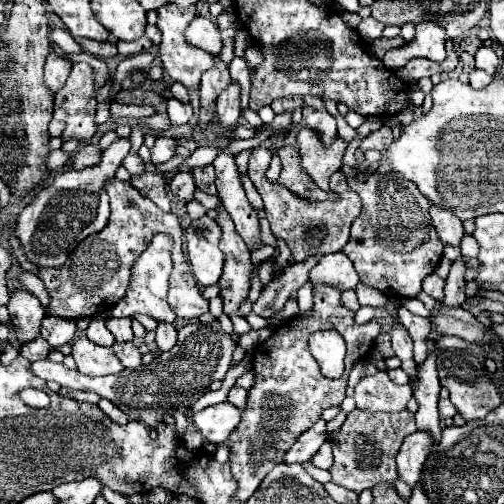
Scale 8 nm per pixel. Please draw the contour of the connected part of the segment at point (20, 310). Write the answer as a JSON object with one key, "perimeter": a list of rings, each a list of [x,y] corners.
{"perimeter":[[[15,290],[15,292],[11,292],[11,300],[9,300],[7,308],[11,314],[11,322],[15,324],[13,338],[19,344],[27,344],[27,342],[35,340],[39,336],[39,326],[45,316],[45,310],[39,304],[39,300],[31,292]]]}

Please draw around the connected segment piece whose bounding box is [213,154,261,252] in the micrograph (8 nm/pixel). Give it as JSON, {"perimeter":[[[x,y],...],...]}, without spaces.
{"perimeter":[[[219,154],[213,162],[215,166],[215,184],[217,184],[217,196],[221,198],[225,210],[231,214],[235,228],[239,236],[245,240],[247,248],[259,250],[261,248],[261,228],[259,228],[259,216],[249,204],[237,166],[235,166],[235,156],[229,154]]]}

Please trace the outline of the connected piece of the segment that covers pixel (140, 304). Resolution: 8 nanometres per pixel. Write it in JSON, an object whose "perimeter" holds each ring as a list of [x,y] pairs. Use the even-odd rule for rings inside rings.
{"perimeter":[[[155,236],[153,242],[147,246],[147,250],[135,260],[133,264],[133,274],[131,274],[131,282],[127,288],[127,294],[123,300],[119,300],[119,304],[111,310],[113,316],[133,316],[133,314],[145,314],[157,322],[175,322],[175,314],[167,304],[167,288],[169,288],[169,274],[171,274],[171,238],[169,236]]]}

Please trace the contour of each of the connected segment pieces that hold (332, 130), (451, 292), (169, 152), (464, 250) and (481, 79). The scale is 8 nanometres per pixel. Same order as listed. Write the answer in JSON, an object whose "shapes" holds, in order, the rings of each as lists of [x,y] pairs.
{"shapes":[[[[311,106],[303,108],[303,124],[315,128],[321,134],[321,140],[325,144],[331,144],[331,140],[337,134],[337,126],[335,126],[335,116],[329,114],[327,110],[315,110]]],[[[459,256],[449,272],[449,278],[445,280],[445,298],[443,306],[461,306],[465,302],[465,258]]],[[[157,138],[151,150],[151,162],[159,164],[165,160],[171,160],[175,156],[175,148],[177,148],[177,142],[173,138]]],[[[465,236],[461,242],[461,254],[469,258],[477,258],[479,254],[479,244],[473,240],[473,236]]],[[[473,70],[471,74],[469,74],[469,78],[471,78],[471,86],[473,88],[483,88],[483,86],[487,86],[493,78],[487,74],[487,72],[483,72],[483,70]]]]}

